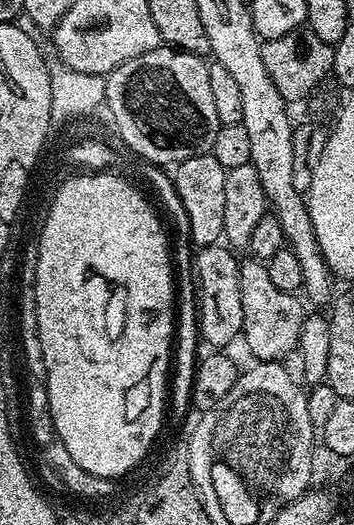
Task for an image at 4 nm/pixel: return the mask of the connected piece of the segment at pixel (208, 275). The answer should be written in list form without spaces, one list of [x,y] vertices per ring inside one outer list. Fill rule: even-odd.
[[[226,244],[204,246],[197,253],[194,258],[194,274],[198,277],[196,301],[200,338],[210,348],[226,348],[234,337],[242,334],[244,308],[240,304],[240,262],[234,259],[235,251]]]

